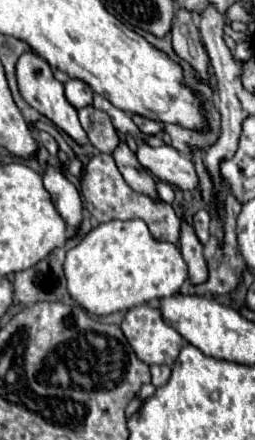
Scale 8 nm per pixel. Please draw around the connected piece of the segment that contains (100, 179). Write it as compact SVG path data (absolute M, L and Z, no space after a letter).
M99 153L95 157L91 157L91 161L87 163L85 171L83 171L83 199L85 199L85 207L87 211L99 221L111 221L111 219L143 219L151 231L151 235L159 241L167 241L167 243L177 243L179 241L179 217L175 215L173 207L167 203L155 203L153 199L149 199L147 195L141 195L137 191L133 191L125 179L121 177L115 161L111 155Z

